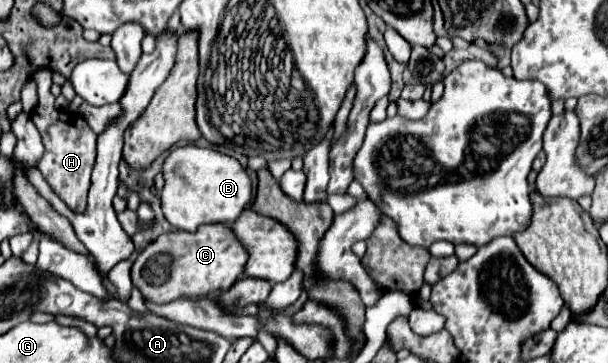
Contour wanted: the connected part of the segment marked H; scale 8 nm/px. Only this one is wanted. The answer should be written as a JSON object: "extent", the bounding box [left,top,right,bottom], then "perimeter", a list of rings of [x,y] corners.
{"extent":[32,69,96,211],"perimeter":[[[40,69],[33,75],[38,85],[38,105],[32,111],[32,121],[36,129],[40,131],[42,143],[44,143],[44,155],[38,161],[38,169],[46,183],[52,187],[52,191],[72,209],[72,211],[84,211],[86,207],[86,195],[90,187],[90,175],[96,161],[96,133],[90,129],[90,125],[82,117],[74,117],[74,113],[58,111],[54,107],[54,95],[50,93],[50,69]]]}

